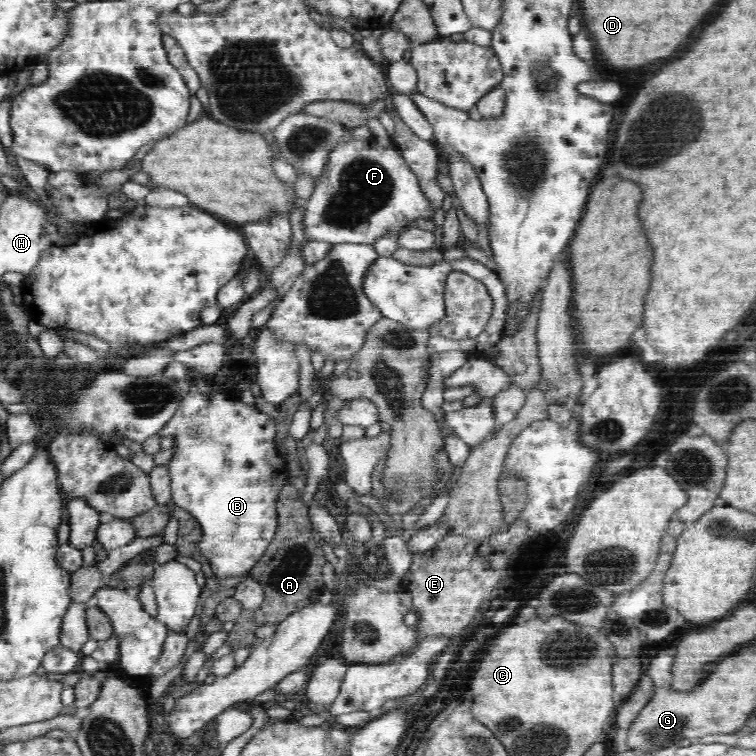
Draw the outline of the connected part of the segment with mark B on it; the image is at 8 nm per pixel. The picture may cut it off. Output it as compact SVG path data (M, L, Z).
M212 388L212 394L204 396L194 389L184 396L182 405L177 411L177 415L173 417L162 427L162 430L158 432L161 437L174 436L174 454L169 460L169 475L171 478L171 505L176 510L184 509L188 511L199 523L202 529L202 538L198 540L199 552L205 557L208 564L210 564L214 574L217 578L236 578L236 576L248 576L248 572L252 571L252 568L258 564L258 560L264 557L268 545L275 537L276 529L279 525L279 516L277 511L277 499L280 489L287 483L288 471L286 469L286 462L284 458L279 454L277 445L275 442L276 419L270 420L269 417L263 412L259 411L256 406L248 406L242 401L236 402L235 400L229 400L225 392L220 392Z

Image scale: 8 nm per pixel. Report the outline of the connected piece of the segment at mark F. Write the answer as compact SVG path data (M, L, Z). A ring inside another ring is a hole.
M372 136L361 140L346 140L343 137L327 153L326 164L319 179L315 181L314 191L305 208L304 234L306 240L312 241L373 245L380 236L388 232L404 232L412 220L431 220L434 213L432 201L425 195L417 173L406 164L405 156L402 156L394 142L382 144L382 140L375 140Z

